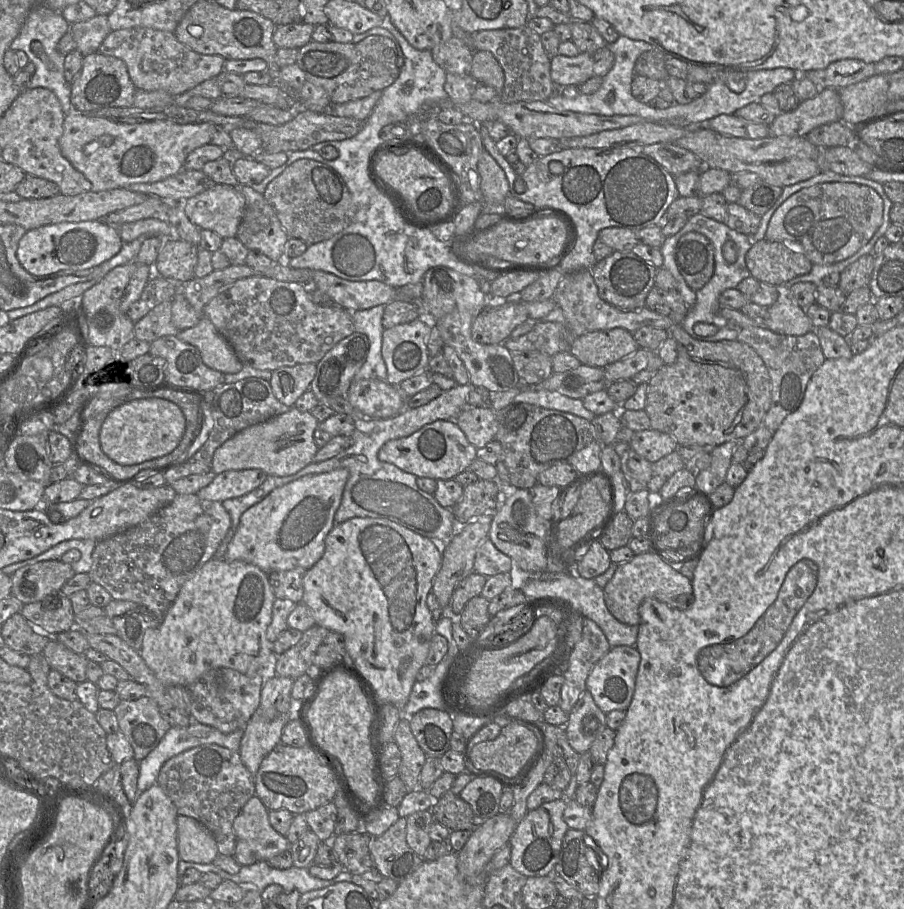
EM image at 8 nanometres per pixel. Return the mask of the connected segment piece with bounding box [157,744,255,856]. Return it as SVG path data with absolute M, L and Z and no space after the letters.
M205 744L167 760L160 769L157 783L176 807L178 815L192 817L213 835L222 855L234 856L236 836L233 822L247 801L255 795L254 777L243 764L240 754L217 744Z

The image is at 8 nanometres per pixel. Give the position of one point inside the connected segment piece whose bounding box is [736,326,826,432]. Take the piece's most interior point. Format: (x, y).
(791, 361)

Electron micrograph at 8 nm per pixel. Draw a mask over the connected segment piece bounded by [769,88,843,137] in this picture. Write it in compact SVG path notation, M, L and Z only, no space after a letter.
M840 89L820 90L812 99L800 102L798 107L789 112L781 112L769 126L769 136L806 137L813 129L842 120L843 105L839 95Z

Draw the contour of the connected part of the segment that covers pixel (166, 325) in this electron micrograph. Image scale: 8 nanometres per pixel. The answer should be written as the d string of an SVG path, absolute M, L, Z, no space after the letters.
M164 301L133 325L135 338L148 343L162 336L177 336L179 330L172 323L172 301Z

